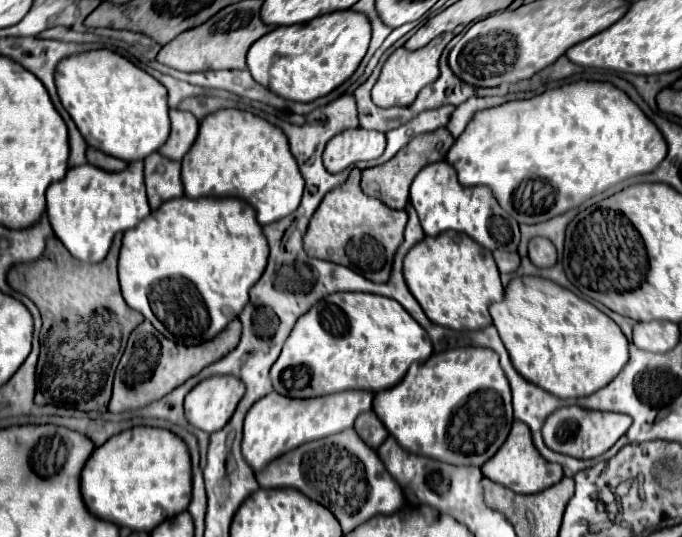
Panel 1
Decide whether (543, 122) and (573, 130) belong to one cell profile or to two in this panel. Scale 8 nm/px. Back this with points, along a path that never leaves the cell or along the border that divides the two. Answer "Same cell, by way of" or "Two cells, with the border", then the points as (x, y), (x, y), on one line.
Same cell, by way of (558, 123)

